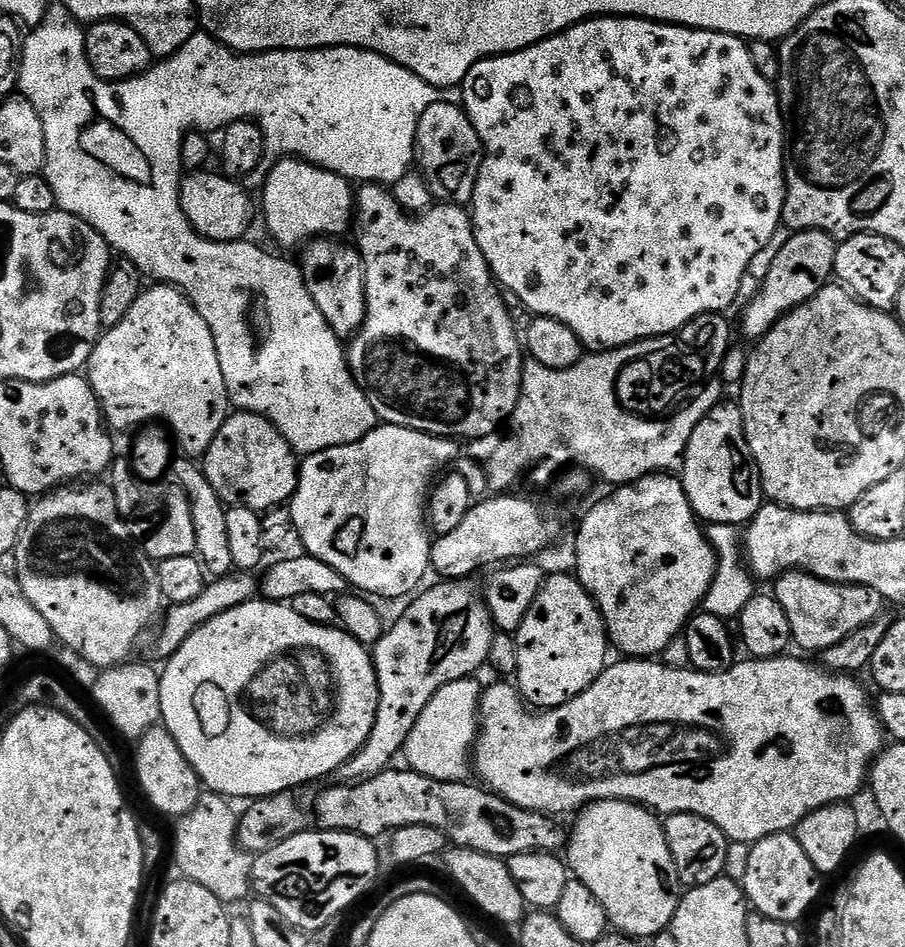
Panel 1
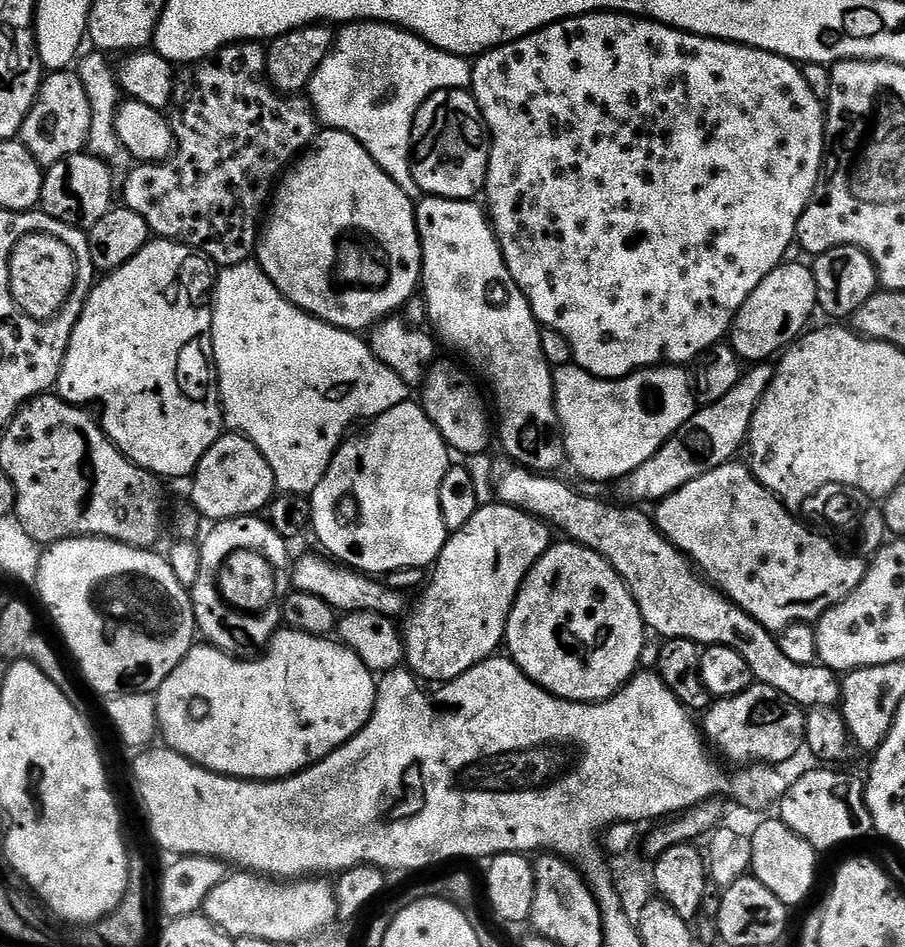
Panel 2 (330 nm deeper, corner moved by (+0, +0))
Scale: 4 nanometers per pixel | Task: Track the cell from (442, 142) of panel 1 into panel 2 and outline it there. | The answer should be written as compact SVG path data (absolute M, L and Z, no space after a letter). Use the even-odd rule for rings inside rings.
M451 88L435 92L420 107L416 121L412 123L412 173L421 193L441 196L447 200L472 200L485 191L488 182L488 153L490 133L480 107L471 91Z

